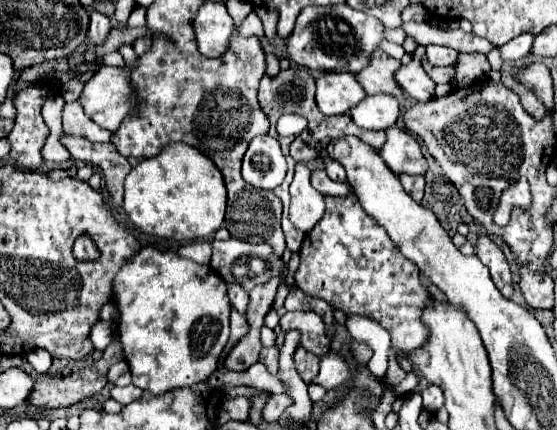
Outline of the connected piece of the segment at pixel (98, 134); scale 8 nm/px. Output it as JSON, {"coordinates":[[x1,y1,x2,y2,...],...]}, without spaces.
{"coordinates":[[70,102,64,106,62,124,64,124,64,132,72,134,72,136,82,136,92,142,110,142,112,140,112,132,108,132,108,130,100,128,96,122,92,122,84,114,80,102]]}

